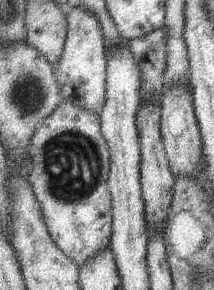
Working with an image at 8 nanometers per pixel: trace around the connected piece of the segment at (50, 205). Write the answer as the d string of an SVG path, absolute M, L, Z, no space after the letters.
M64 102L54 115L36 127L36 135L30 145L30 183L40 202L52 239L76 265L82 267L88 259L94 259L102 249L111 247L113 226L113 201L108 180L111 172L111 150L104 137L101 115L92 113L80 105Z

